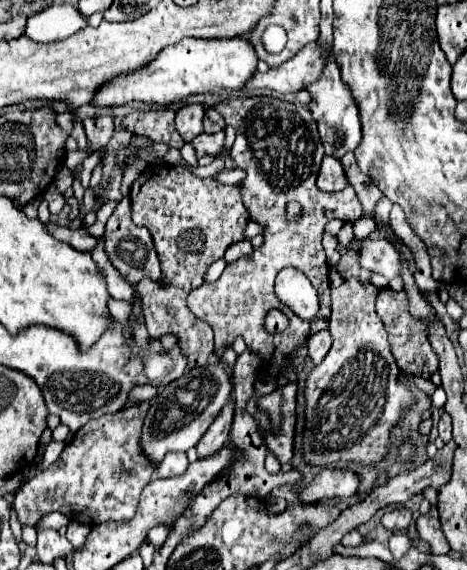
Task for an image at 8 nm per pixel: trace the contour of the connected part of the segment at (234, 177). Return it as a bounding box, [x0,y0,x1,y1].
[216,169,244,185]

